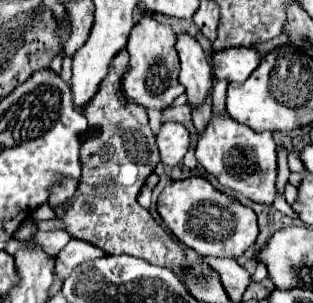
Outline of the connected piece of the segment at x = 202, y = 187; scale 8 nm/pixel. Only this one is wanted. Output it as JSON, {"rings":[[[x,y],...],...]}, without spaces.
{"rings":[[[189,177],[167,185],[159,195],[157,211],[165,225],[177,235],[177,239],[203,257],[213,255],[237,259],[255,245],[255,239],[259,235],[257,215],[253,213],[253,209],[245,207],[235,197],[217,191],[203,177]]]}

